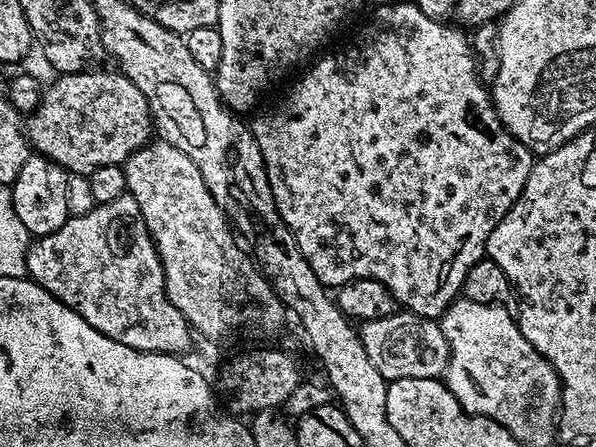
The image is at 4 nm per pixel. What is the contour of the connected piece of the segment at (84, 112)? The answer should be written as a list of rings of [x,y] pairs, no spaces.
[[[88,70],[85,72],[64,72],[56,75],[55,81],[51,85],[46,85],[45,91],[39,100],[34,112],[30,113],[25,120],[25,131],[27,133],[27,143],[38,155],[44,156],[47,160],[51,160],[57,166],[64,168],[69,174],[76,176],[88,177],[93,170],[97,170],[101,166],[113,166],[114,164],[124,165],[127,163],[134,152],[144,148],[153,136],[153,121],[151,119],[151,111],[149,110],[149,102],[145,98],[145,94],[141,94],[141,90],[137,90],[137,86],[133,86],[133,82],[129,82],[129,78],[124,76],[118,70],[112,72],[99,72],[103,70]]]

